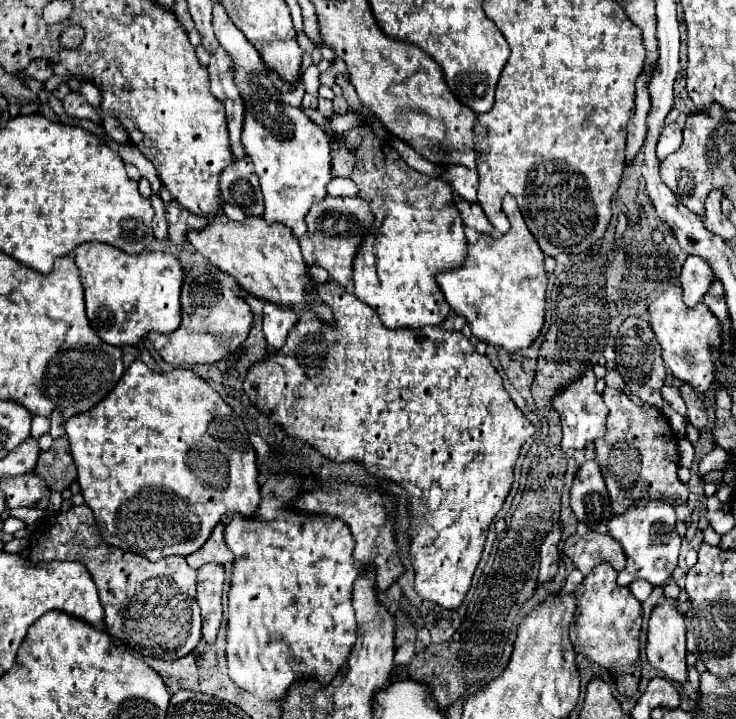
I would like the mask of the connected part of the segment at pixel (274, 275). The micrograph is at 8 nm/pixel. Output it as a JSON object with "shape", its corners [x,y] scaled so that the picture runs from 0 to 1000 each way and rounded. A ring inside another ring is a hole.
{"shape":[[[293,298],[280,317],[255,320],[253,331],[277,359],[321,387],[321,392],[342,412],[386,426],[424,423],[438,445],[451,451],[451,434],[435,417],[429,417],[429,412],[413,409],[413,403],[427,392],[416,381],[416,364],[408,353],[405,334],[386,312],[364,312],[348,300],[334,300],[332,309],[318,309],[304,298]]]}

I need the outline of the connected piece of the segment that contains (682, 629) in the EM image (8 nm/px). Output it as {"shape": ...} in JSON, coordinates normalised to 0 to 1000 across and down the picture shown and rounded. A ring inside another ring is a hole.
{"shape":[[[902,829],[897,840],[886,848],[880,865],[880,918],[886,929],[902,935],[910,946],[929,949],[932,946],[932,857],[921,848],[921,832]]]}

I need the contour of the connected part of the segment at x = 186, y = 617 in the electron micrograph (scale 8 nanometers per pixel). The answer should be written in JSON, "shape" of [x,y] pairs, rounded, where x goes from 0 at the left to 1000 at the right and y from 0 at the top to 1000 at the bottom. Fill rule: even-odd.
{"shape":[[[117,701],[63,718],[41,745],[41,779],[111,782],[133,815],[147,882],[160,896],[196,912],[239,918],[258,910],[274,887],[272,843],[266,840],[266,793],[253,784],[253,776],[228,773],[204,782],[190,771],[147,759],[139,754],[125,709]]]}

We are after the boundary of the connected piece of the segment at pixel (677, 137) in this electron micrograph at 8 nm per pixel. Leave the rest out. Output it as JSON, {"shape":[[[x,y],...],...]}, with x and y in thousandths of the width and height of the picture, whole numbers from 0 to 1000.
{"shape":[[[908,172],[899,186],[897,186],[897,195],[894,195],[894,203],[891,203],[891,217],[894,223],[902,223],[908,214],[918,211],[927,200],[927,178],[918,175],[918,172]]]}

